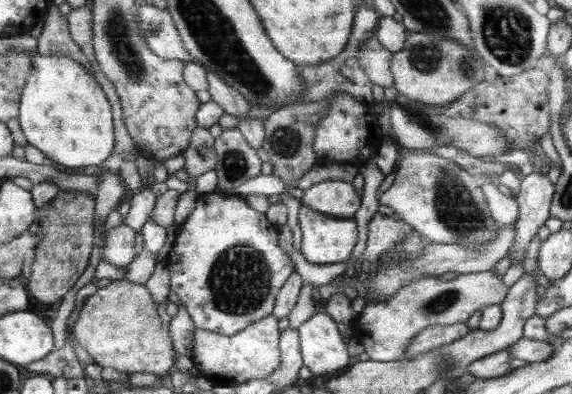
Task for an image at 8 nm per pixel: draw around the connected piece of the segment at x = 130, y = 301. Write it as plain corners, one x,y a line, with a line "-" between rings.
128,279
115,280
107,287
99,288
99,291
90,296
83,304
79,312
79,318
72,326
73,335
79,345
89,353
93,362
108,373
118,371
126,374
150,373
163,377
172,372
176,366
176,352
172,347
169,329
163,325
158,313
158,305
153,301
147,287
133,283

